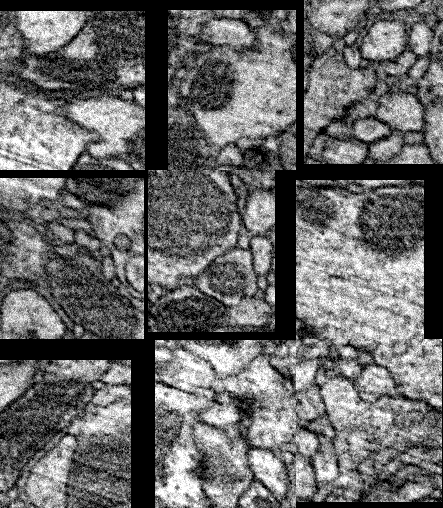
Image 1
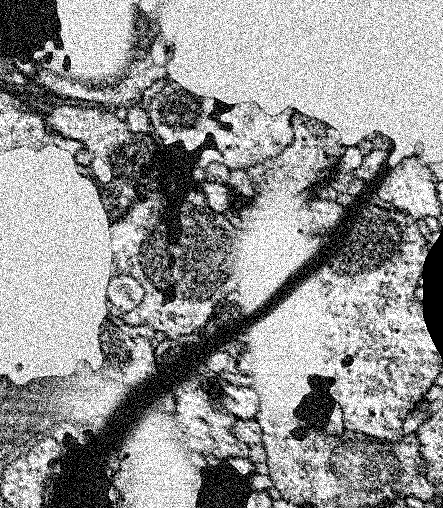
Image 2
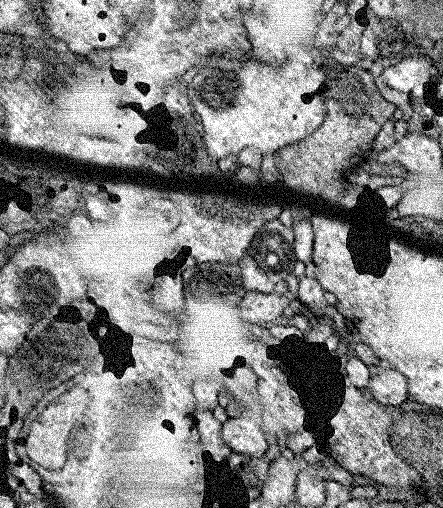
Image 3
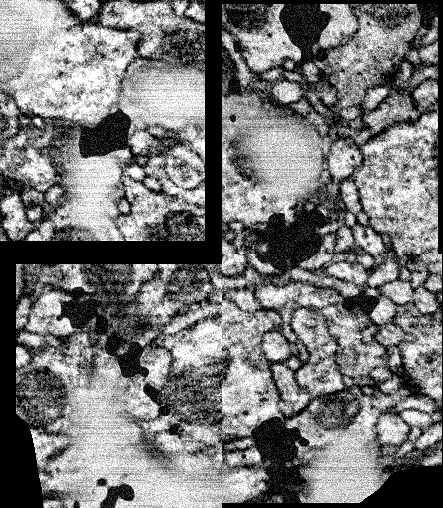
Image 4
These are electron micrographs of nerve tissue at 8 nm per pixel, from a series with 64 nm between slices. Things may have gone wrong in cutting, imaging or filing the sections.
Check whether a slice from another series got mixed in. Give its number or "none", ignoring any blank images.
none

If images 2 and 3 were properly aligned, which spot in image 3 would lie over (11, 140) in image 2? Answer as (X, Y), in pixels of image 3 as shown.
(48, 138)

